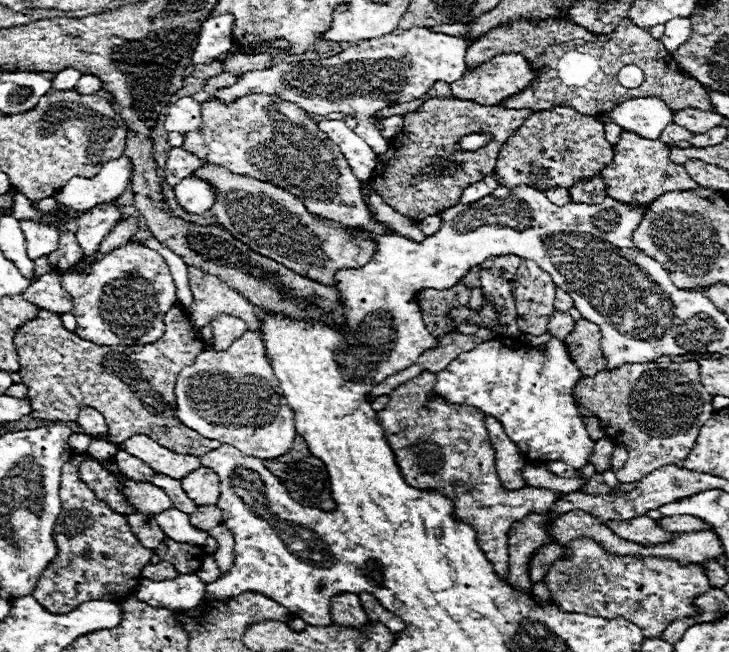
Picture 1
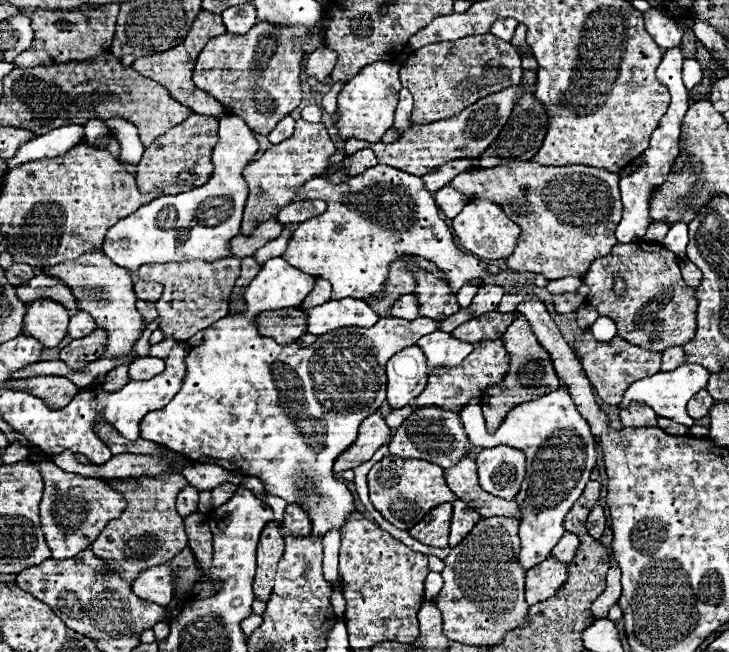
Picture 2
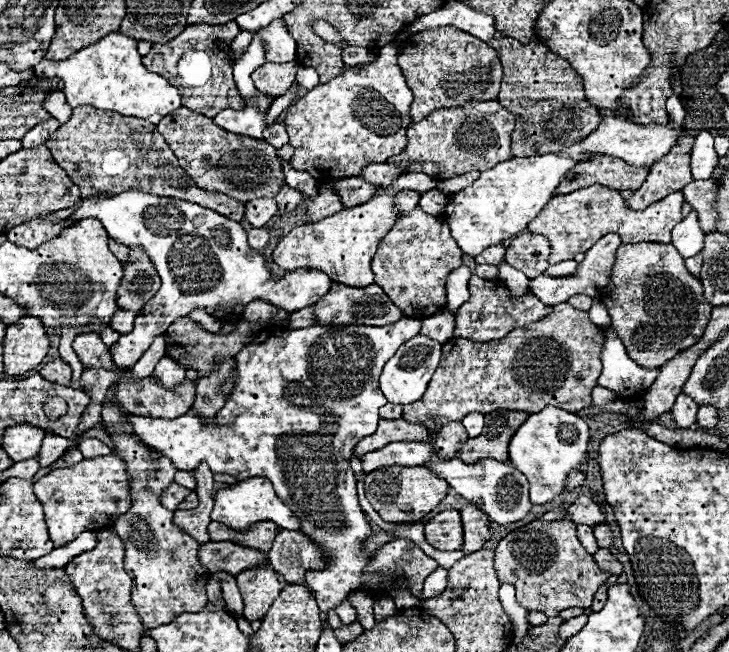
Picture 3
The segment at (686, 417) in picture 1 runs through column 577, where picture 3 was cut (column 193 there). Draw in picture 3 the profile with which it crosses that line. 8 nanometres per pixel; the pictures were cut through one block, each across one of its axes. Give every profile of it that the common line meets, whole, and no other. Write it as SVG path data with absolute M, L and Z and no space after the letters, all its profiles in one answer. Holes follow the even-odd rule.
M130 372L116 382L114 400L128 414L134 416L152 416L152 418L176 418L186 414L194 404L196 384L184 380L178 388L166 390L156 384L150 376L144 380L134 380Z

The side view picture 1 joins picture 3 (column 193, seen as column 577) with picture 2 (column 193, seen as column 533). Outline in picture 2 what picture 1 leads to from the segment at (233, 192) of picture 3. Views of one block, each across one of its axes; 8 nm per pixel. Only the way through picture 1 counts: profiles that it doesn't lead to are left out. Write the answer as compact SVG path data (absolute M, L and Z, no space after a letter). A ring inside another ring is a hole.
M192 114L182 124L168 130L156 138L146 150L136 166L136 184L144 192L158 190L158 194L180 194L184 190L192 190L194 186L202 186L208 182L212 174L210 152L218 144L218 118Z

